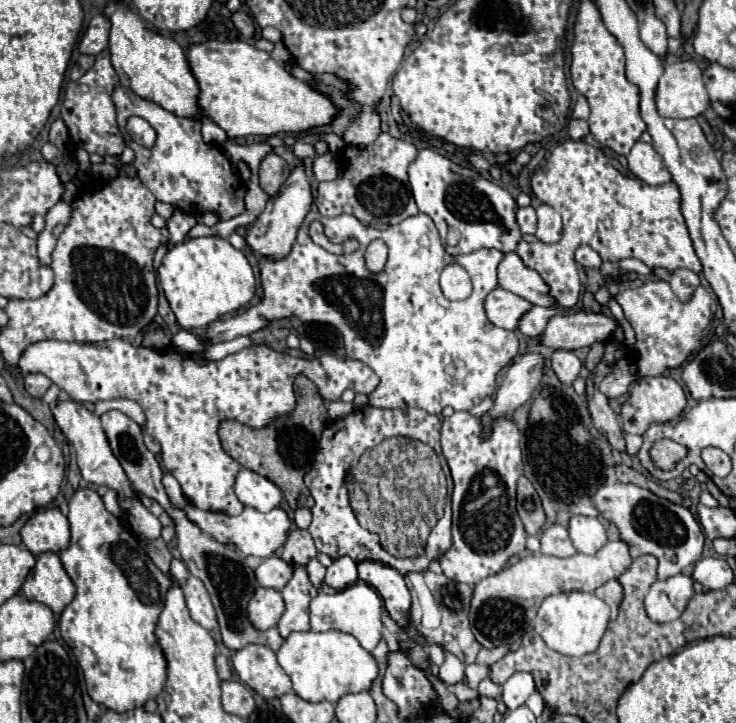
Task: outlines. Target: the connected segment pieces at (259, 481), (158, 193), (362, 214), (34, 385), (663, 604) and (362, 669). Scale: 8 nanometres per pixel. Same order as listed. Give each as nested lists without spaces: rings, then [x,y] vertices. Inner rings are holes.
[[[241,468],[237,474],[235,494],[245,506],[257,508],[259,512],[269,512],[269,510],[277,508],[283,500],[279,486],[275,486],[265,476],[261,476],[253,470],[247,470],[247,468]]]
[[[117,86],[113,94],[115,106],[117,106],[117,124],[124,142],[137,152],[137,172],[139,180],[151,190],[151,194],[167,202],[183,212],[197,212],[197,200],[195,196],[199,194],[199,212],[213,212],[219,216],[219,220],[229,220],[245,210],[245,188],[239,176],[233,172],[231,162],[227,156],[221,152],[219,146],[205,144],[201,138],[201,122],[199,120],[187,120],[187,118],[177,118],[175,114],[159,108],[155,102],[143,100],[135,96],[129,88]],[[131,116],[145,118],[157,132],[157,142],[153,148],[145,148],[135,144],[125,130],[127,120]]]
[[[379,134],[379,138],[369,146],[347,146],[339,156],[339,176],[331,182],[321,182],[317,188],[317,210],[325,218],[353,214],[359,222],[377,230],[419,214],[407,180],[407,168],[415,156],[417,148],[413,142],[389,134]]]
[[[27,374],[25,376],[25,390],[33,398],[41,398],[49,386],[51,386],[51,380],[47,380],[47,376],[43,376],[43,374]]]
[[[677,574],[669,580],[657,580],[645,596],[645,608],[651,620],[677,620],[693,596],[693,580],[687,574]]]
[[[339,630],[293,632],[277,652],[277,660],[289,674],[295,694],[307,702],[329,700],[335,704],[345,694],[371,690],[371,684],[379,674],[371,652],[367,652],[355,636]]]

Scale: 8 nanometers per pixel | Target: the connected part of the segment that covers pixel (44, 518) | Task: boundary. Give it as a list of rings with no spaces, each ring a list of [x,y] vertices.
[[[41,508],[21,530],[23,544],[35,554],[61,552],[69,546],[69,522],[59,508]]]

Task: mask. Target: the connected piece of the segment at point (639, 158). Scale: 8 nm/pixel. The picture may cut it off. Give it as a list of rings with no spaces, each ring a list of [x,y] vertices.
[[[641,140],[635,142],[635,146],[631,148],[631,154],[627,156],[627,166],[633,176],[637,176],[639,180],[643,180],[651,186],[671,180],[671,174],[665,168],[661,156],[653,150],[651,144],[641,142]]]

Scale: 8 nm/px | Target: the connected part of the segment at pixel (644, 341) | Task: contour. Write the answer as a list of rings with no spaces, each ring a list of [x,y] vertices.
[[[645,278],[643,286],[621,290],[619,294],[615,294],[615,300],[623,308],[625,320],[635,330],[633,354],[637,356],[637,376],[661,376],[665,370],[679,368],[707,336],[713,320],[713,298],[703,286],[699,286],[687,302],[681,302],[673,294],[669,282]]]

